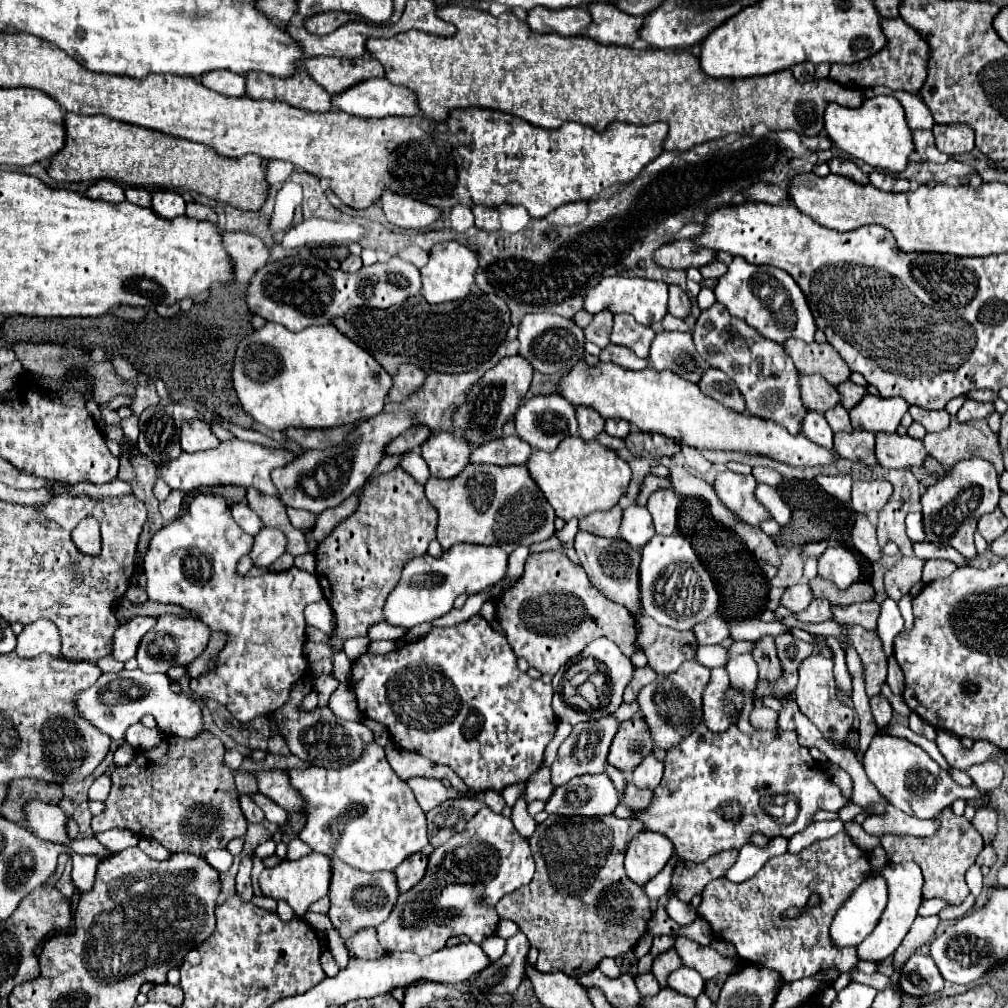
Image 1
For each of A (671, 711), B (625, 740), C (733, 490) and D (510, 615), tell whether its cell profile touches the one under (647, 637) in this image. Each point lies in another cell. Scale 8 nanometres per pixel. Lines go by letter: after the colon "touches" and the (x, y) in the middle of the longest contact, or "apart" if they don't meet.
A: touches (677, 669)
B: apart
C: apart
D: touches (636, 632)

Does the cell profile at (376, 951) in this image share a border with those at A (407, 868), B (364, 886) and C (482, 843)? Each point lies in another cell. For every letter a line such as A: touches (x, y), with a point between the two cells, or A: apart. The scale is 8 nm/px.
A: apart
B: touches (360, 929)
C: touches (379, 941)

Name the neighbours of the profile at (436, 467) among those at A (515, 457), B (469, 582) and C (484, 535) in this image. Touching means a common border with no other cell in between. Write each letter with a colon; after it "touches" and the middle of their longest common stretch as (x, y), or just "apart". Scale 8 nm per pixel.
A: touches (470, 453)
B: apart
C: touches (451, 477)

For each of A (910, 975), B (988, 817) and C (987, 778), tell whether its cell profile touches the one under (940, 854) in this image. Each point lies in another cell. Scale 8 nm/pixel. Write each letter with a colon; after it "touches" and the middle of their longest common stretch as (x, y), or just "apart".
A: apart
B: touches (977, 832)
C: apart

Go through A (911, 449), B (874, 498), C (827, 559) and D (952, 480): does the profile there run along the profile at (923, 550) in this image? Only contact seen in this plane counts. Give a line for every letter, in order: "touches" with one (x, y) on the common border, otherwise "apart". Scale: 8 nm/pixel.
A: apart
B: apart
C: apart
D: touches (940, 542)

